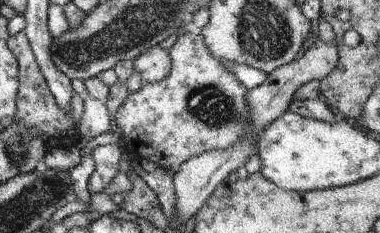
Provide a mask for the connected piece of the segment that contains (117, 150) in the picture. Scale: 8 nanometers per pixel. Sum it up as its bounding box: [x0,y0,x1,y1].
[87,143,122,195]

